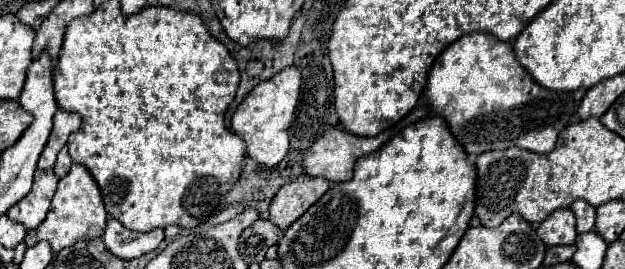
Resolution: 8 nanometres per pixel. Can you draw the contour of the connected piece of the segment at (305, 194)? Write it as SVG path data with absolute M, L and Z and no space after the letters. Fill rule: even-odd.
M305 177L283 185L279 193L273 197L269 207L269 219L279 227L287 229L293 221L297 221L325 191L329 189L329 181L321 177Z

